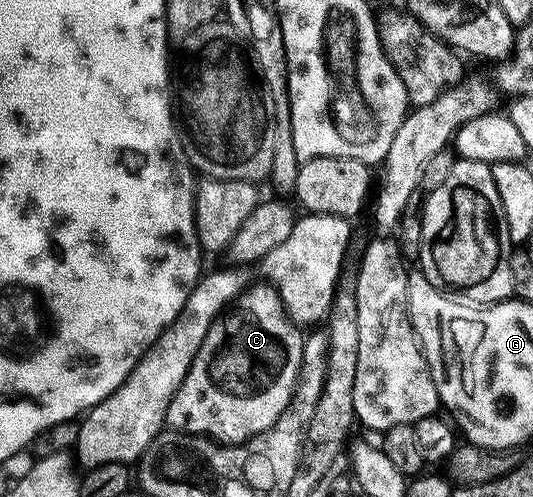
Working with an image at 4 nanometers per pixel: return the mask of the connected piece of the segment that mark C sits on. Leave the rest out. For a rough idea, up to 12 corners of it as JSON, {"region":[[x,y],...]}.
{"region":[[274,285],[210,324],[171,429],[244,444],[274,425],[305,335]]}

